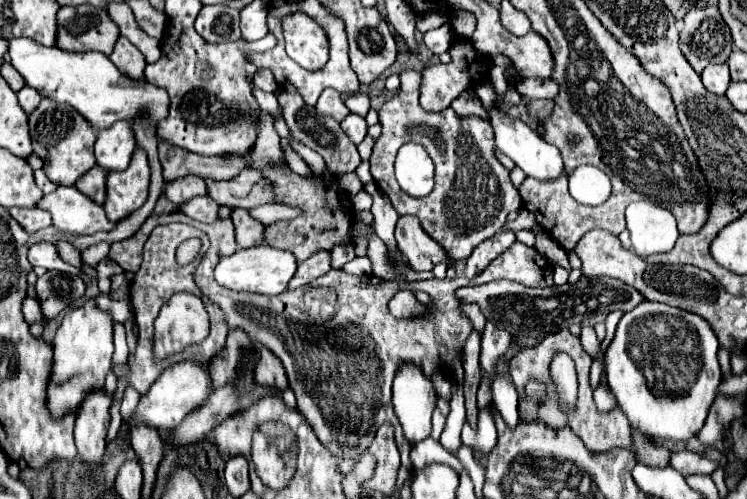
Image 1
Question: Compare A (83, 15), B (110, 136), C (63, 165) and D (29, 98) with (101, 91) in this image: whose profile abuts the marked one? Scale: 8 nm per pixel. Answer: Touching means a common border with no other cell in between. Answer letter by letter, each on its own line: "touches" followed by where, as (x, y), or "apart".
A: touches (82, 51)
B: touches (115, 122)
C: touches (73, 108)
D: touches (35, 90)

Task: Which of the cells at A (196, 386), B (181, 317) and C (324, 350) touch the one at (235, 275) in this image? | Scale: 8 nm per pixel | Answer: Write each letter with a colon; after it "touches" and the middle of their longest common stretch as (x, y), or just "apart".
A: apart
B: apart
C: touches (238, 290)

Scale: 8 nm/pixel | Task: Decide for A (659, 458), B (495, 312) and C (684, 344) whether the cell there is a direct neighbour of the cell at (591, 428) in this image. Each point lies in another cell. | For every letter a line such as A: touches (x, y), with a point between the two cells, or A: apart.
A: touches (632, 441)
B: touches (554, 332)
C: touches (625, 416)

